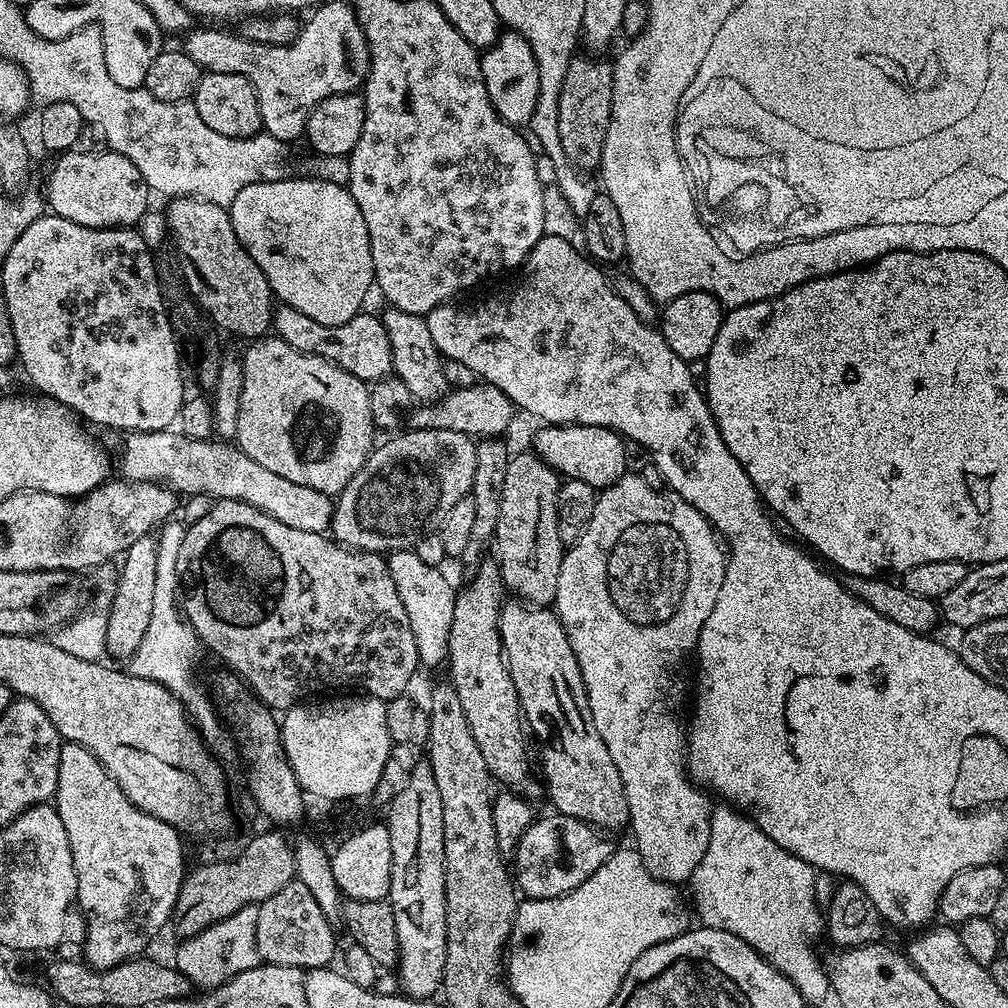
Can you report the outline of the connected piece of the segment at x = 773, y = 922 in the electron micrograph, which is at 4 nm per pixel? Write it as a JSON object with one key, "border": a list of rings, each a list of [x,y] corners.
{"border":[[[720,802],[712,809],[710,818],[710,842],[706,854],[694,870],[690,881],[692,904],[700,915],[699,923],[705,928],[726,930],[742,938],[764,960],[768,960],[794,986],[805,1001],[829,999],[830,985],[825,961],[816,953],[816,939],[825,931],[825,917],[821,901],[816,899],[816,878],[818,872],[802,858],[782,850],[774,838],[760,829],[751,816],[737,810],[727,802]]]}

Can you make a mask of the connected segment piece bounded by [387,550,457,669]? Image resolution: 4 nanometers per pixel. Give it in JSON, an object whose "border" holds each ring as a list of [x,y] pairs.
{"border":[[[396,550],[387,557],[390,578],[394,578],[394,586],[398,590],[398,598],[402,598],[402,606],[406,610],[406,618],[410,618],[410,630],[414,630],[414,642],[418,648],[418,658],[426,669],[436,668],[445,663],[448,655],[448,639],[450,638],[450,622],[454,622],[454,602],[457,589],[443,576],[443,571],[434,566],[426,566],[422,558],[418,558],[415,550]]]}

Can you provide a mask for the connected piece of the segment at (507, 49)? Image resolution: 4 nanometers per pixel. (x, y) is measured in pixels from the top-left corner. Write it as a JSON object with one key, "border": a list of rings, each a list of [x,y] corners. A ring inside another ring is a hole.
{"border":[[[508,30],[480,57],[482,74],[486,82],[486,94],[494,110],[507,124],[525,126],[532,120],[540,104],[540,72],[542,65],[534,58],[530,42],[517,32]]]}

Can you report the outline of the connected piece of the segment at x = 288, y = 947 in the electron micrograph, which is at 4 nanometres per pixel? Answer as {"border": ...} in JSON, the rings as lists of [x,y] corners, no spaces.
{"border":[[[298,882],[287,884],[282,890],[278,890],[278,894],[274,894],[270,898],[266,898],[258,906],[258,930],[256,931],[256,949],[260,955],[261,961],[266,964],[277,964],[278,966],[290,966],[291,968],[303,968],[311,970],[313,968],[328,968],[331,965],[331,960],[337,959],[338,950],[336,954],[336,936],[334,933],[334,926],[326,918],[326,914],[322,914],[322,906],[318,906],[318,902],[314,899],[314,894],[310,894],[310,890],[306,890],[306,886],[302,886]]]}

